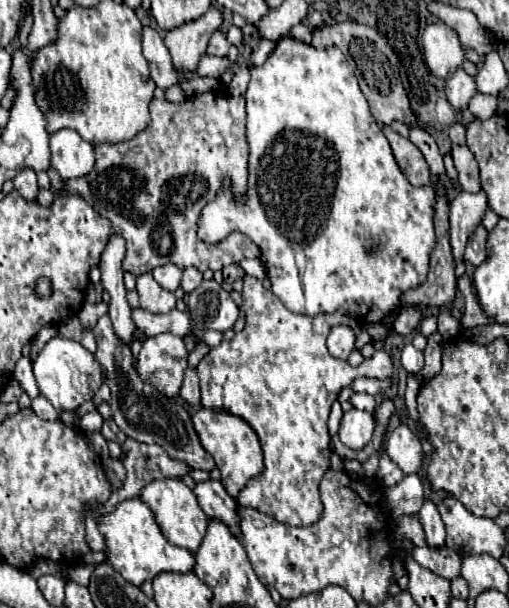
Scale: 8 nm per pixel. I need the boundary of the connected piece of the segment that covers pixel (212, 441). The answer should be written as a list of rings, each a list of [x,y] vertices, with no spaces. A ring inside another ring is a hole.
[[[210,409],[196,411],[196,415],[192,417],[192,423],[194,423],[194,429],[198,433],[202,447],[206,449],[206,453],[210,453],[214,457],[216,467],[222,473],[224,489],[232,497],[236,497],[238,491],[246,485],[246,481],[260,475],[264,469],[262,449],[260,449],[260,441],[256,437],[254,429],[240,417],[234,417],[224,411],[210,411]]]

